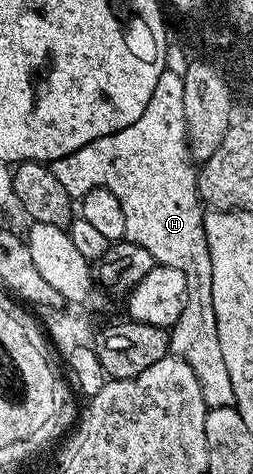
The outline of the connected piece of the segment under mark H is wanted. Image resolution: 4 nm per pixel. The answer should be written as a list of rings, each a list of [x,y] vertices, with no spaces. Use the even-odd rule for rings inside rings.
[[[168,69],[162,73],[156,84],[156,92],[152,92],[148,100],[148,108],[144,108],[136,124],[128,124],[128,128],[120,132],[100,136],[78,150],[73,150],[68,156],[60,156],[55,162],[49,163],[49,167],[52,176],[60,180],[64,192],[68,192],[71,200],[82,199],[97,186],[108,188],[108,192],[112,192],[112,196],[120,200],[120,208],[124,208],[125,241],[140,244],[140,248],[148,248],[157,265],[184,272],[186,307],[184,312],[180,312],[174,325],[169,327],[170,354],[184,360],[184,364],[188,364],[188,368],[196,372],[206,407],[216,409],[233,406],[232,376],[228,376],[228,368],[224,365],[220,332],[216,332],[216,308],[212,308],[212,256],[208,252],[208,240],[204,236],[204,203],[198,197],[196,166],[191,161],[190,145],[186,142],[182,75]]]

